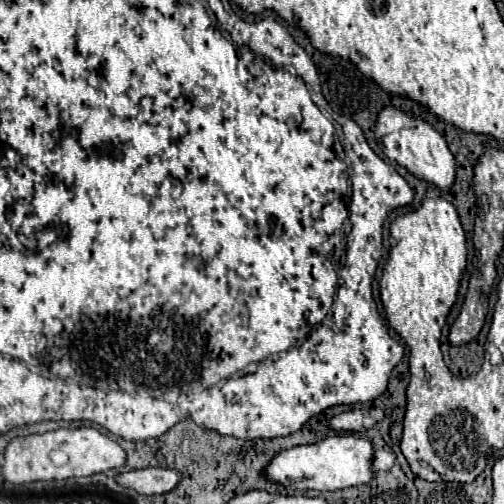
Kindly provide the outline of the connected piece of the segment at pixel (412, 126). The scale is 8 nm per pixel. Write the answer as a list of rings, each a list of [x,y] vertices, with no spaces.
[[[385,107],[377,115],[375,123],[375,137],[383,145],[383,153],[391,159],[403,165],[407,171],[411,171],[415,177],[433,183],[441,189],[449,189],[455,179],[455,157],[447,149],[447,143],[443,135],[433,129],[433,125],[421,117],[415,117],[399,107]]]

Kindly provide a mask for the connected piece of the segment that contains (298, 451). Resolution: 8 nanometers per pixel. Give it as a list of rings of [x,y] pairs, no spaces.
[[[335,435],[327,437],[313,445],[293,447],[287,451],[281,451],[265,469],[265,475],[291,489],[307,491],[307,489],[319,489],[319,491],[337,491],[345,487],[355,485],[367,485],[373,481],[373,443],[367,437],[357,435]]]

